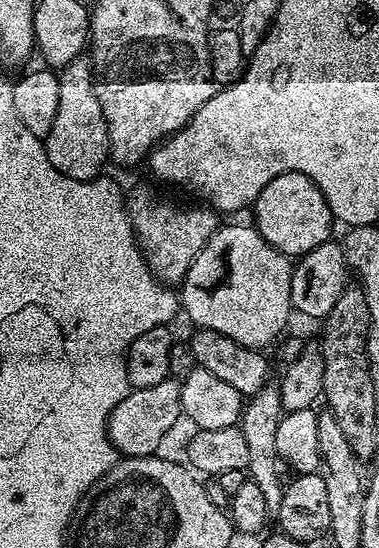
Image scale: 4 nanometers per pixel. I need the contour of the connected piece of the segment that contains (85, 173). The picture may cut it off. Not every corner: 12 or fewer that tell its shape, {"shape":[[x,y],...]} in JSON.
{"shape":[[89,56],[58,73],[48,163],[93,181],[110,140]]}

